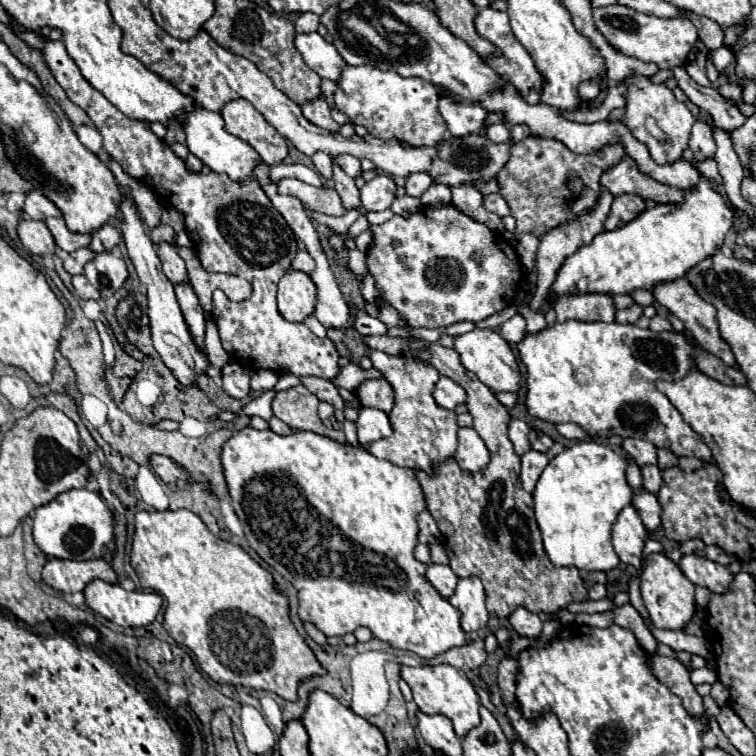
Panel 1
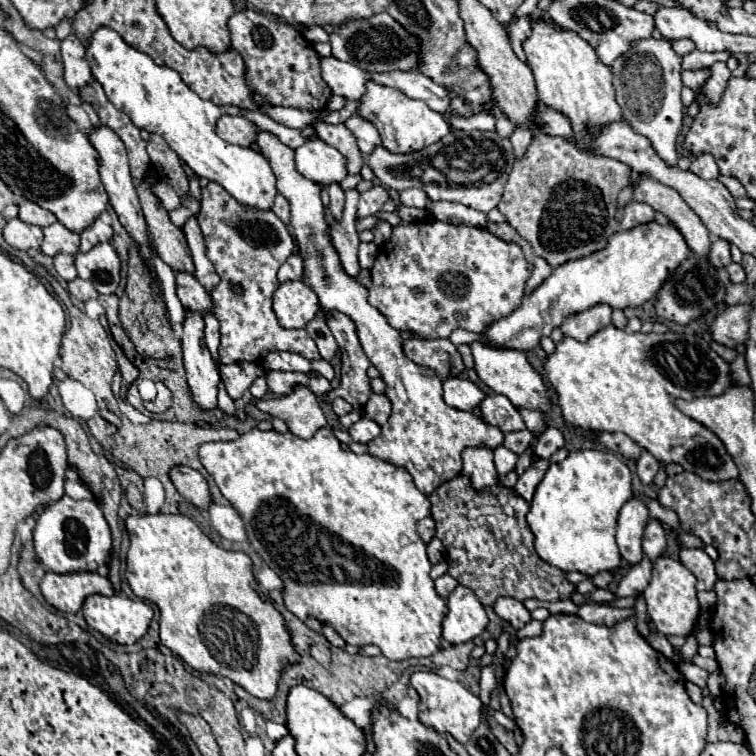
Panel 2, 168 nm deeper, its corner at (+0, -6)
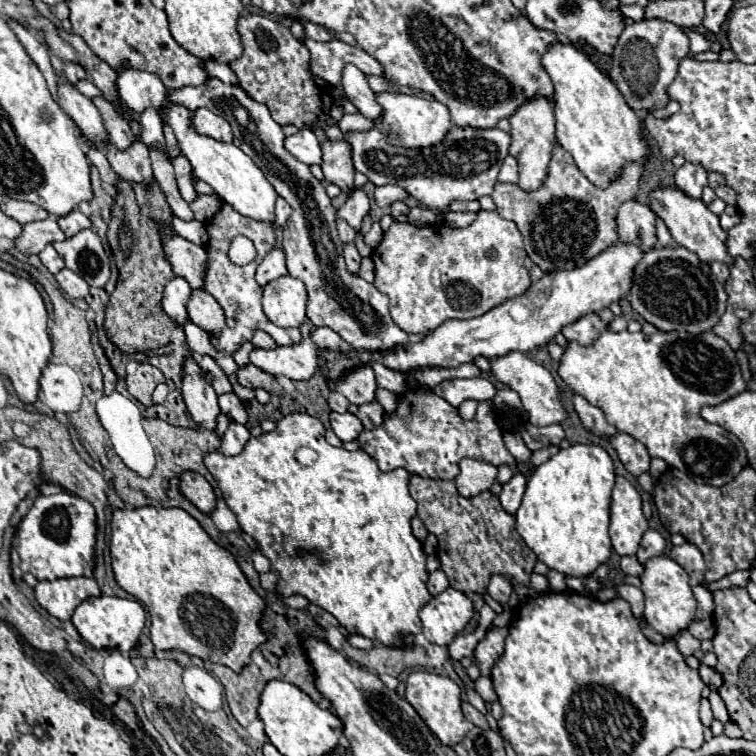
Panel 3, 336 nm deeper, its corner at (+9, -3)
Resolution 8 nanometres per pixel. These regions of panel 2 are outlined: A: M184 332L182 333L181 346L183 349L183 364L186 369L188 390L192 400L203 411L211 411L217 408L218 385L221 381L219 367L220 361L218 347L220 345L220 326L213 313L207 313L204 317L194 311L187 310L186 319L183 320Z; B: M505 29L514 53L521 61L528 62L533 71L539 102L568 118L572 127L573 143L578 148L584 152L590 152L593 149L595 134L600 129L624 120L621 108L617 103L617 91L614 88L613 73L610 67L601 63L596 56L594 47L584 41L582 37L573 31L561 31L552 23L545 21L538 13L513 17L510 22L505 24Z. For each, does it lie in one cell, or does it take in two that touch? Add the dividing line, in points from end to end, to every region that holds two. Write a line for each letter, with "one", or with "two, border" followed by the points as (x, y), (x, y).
A: two, border (204, 317), (202, 319), (204, 323), (203, 341), (211, 359), (218, 368)
B: two, border (538, 14), (533, 20), (529, 35), (522, 44), (527, 61)

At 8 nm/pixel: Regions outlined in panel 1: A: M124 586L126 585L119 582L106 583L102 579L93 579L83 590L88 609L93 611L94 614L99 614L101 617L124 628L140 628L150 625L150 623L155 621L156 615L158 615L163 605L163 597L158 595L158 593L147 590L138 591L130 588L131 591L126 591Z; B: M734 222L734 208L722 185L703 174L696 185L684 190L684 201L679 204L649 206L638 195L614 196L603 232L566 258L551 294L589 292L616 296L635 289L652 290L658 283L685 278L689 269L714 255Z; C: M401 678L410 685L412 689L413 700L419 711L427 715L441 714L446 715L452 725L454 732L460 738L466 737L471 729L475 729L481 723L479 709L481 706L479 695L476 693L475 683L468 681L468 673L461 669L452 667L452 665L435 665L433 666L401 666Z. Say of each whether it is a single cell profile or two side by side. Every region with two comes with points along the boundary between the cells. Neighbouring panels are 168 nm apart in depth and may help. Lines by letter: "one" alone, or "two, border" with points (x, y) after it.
A: one
B: two, border (648, 207), (617, 228), (603, 231)
C: one

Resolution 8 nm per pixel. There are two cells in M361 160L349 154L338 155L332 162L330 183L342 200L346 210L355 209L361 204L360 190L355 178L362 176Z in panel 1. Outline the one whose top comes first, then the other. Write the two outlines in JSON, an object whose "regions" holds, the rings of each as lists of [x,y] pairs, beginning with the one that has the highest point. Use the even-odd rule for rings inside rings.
{"regions":[[[[349,154],[338,155],[334,159],[335,162],[338,162],[341,169],[346,172],[346,175],[356,178],[362,176],[363,169],[361,168],[361,160],[358,157],[353,157]]],[[[332,162],[332,178],[330,180],[335,191],[342,200],[342,205],[346,210],[355,209],[361,204],[360,190],[355,184],[355,178],[346,175],[346,172],[341,169],[338,162]]]]}

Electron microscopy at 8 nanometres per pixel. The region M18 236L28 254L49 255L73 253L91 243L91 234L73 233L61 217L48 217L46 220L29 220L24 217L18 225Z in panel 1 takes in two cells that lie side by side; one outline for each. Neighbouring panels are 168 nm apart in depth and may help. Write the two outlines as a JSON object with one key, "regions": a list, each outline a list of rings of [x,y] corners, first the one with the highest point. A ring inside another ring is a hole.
{"regions":[[[[63,216],[48,217],[45,220],[45,225],[52,233],[60,253],[73,253],[78,249],[88,247],[91,243],[91,234],[73,233],[66,227]]],[[[24,217],[20,220],[17,230],[28,254],[36,258],[40,258],[38,255],[49,255],[48,258],[61,255],[52,233],[45,225],[45,220],[29,220]]]]}

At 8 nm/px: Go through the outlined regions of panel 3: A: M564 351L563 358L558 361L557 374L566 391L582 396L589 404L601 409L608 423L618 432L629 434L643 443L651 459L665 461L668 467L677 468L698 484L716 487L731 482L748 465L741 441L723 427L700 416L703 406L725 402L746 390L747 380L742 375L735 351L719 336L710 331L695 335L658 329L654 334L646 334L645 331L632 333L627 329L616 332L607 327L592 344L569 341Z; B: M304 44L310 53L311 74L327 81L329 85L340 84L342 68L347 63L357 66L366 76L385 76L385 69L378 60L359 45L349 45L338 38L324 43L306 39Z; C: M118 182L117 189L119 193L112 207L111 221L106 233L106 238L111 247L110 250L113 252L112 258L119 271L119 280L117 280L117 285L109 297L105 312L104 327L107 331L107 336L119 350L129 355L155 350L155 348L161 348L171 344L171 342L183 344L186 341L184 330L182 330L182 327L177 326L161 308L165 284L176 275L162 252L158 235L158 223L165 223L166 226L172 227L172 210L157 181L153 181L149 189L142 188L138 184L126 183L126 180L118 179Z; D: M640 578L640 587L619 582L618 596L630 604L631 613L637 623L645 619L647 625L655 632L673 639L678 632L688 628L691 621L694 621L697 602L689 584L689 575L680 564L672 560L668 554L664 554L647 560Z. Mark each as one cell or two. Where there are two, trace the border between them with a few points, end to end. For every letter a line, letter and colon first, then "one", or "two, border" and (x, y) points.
A: one
B: one
C: one
D: two, border (640, 587), (643, 594), (644, 618)

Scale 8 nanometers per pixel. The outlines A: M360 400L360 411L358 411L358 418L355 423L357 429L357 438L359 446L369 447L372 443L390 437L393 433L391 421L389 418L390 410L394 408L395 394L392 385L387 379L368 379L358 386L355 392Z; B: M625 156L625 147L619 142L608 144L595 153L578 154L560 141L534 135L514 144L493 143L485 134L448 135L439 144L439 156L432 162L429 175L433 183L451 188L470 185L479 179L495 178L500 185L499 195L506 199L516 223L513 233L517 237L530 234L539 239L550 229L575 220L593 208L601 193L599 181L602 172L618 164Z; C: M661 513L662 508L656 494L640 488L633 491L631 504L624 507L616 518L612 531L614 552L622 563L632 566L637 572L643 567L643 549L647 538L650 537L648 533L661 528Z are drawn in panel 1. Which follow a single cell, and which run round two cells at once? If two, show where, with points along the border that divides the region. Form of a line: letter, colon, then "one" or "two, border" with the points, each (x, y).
A: two, border (361, 407), (380, 408), (388, 414)
B: two, border (511, 144), (508, 149), (507, 160), (495, 177)
C: two, border (631, 503), (639, 518), (648, 532)

